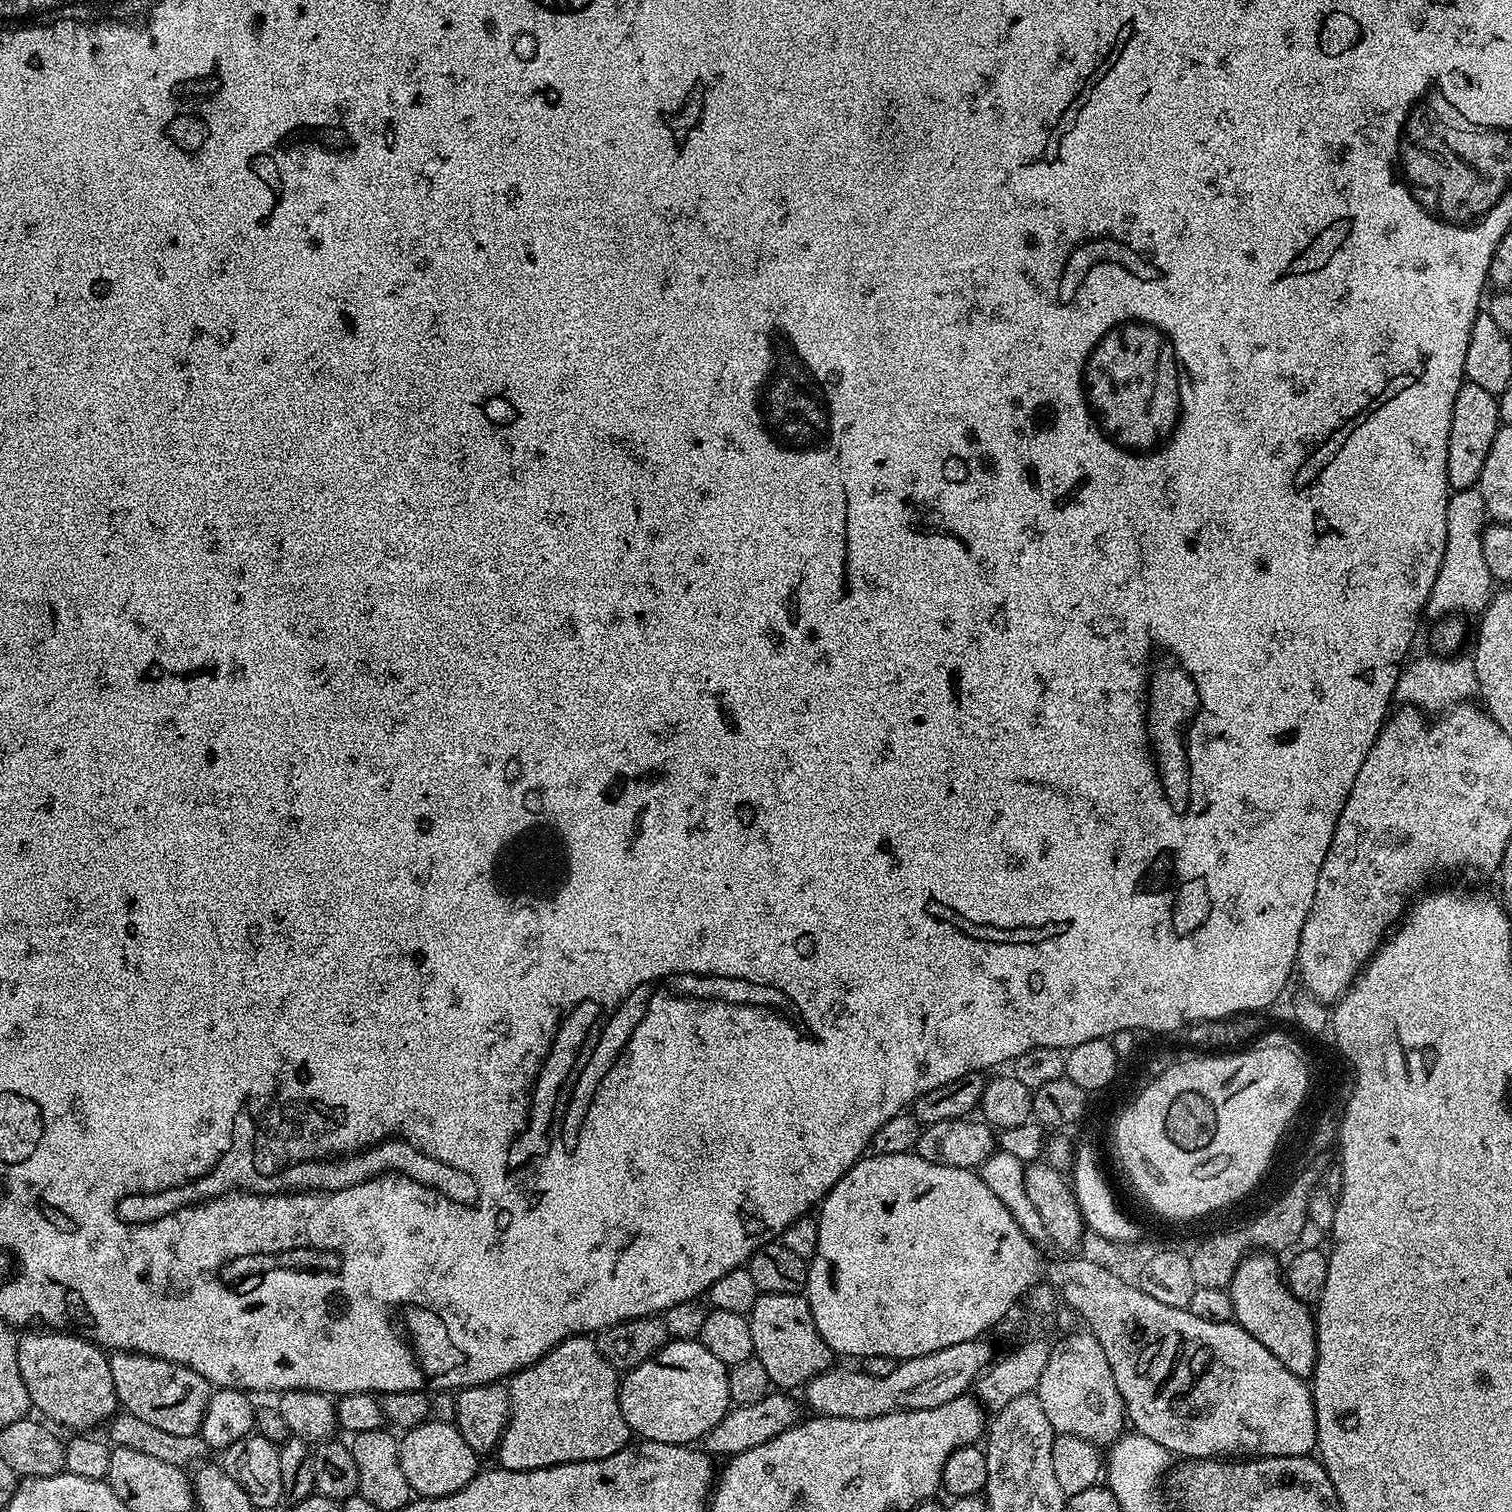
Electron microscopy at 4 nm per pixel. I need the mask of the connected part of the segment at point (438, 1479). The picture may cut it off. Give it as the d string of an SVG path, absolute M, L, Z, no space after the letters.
M430 1418L422 1426L414 1426L403 1433L400 1440L402 1474L406 1474L406 1482L410 1482L413 1493L420 1498L445 1496L462 1490L462 1486L466 1486L476 1477L476 1460L477 1452L466 1446L466 1438L462 1438L455 1423L447 1424Z

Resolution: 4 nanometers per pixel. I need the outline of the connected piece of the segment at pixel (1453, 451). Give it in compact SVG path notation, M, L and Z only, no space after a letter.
M1467 382L1461 384L1454 398L1450 442L1446 450L1446 474L1449 489L1467 492L1479 485L1486 454L1490 454L1490 442L1494 442L1494 434L1501 426L1497 397L1492 396L1490 390L1482 390L1482 386L1474 386Z

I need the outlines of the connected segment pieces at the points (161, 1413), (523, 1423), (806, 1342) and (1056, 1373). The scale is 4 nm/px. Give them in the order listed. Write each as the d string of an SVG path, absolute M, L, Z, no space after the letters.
M112 1352L108 1361L116 1399L123 1411L150 1422L150 1426L158 1426L158 1430L166 1430L166 1434L199 1433L214 1391L214 1385L202 1374L181 1364L141 1356L139 1352Z
M591 1335L571 1336L507 1381L512 1413L498 1449L499 1467L515 1472L605 1460L629 1447L630 1429L620 1409L621 1377L602 1358Z
M757 1295L748 1316L748 1325L754 1338L754 1358L762 1362L762 1366L766 1366L769 1381L777 1389L799 1389L818 1374L833 1367L834 1353L822 1338L822 1334L818 1334L814 1314L803 1295Z
M1086 1330L1066 1337L1049 1349L1035 1393L1057 1435L1076 1436L1097 1446L1110 1446L1123 1433L1122 1426L1126 1424L1124 1400L1118 1394L1102 1346Z

